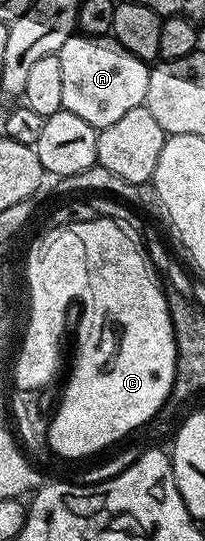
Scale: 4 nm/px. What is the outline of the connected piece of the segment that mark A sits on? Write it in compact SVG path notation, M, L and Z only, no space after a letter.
M69 36L57 52L60 71L64 81L62 107L65 111L84 118L93 128L112 126L128 110L143 107L148 94L148 78L151 65L136 58L120 46L117 40L105 36Z

